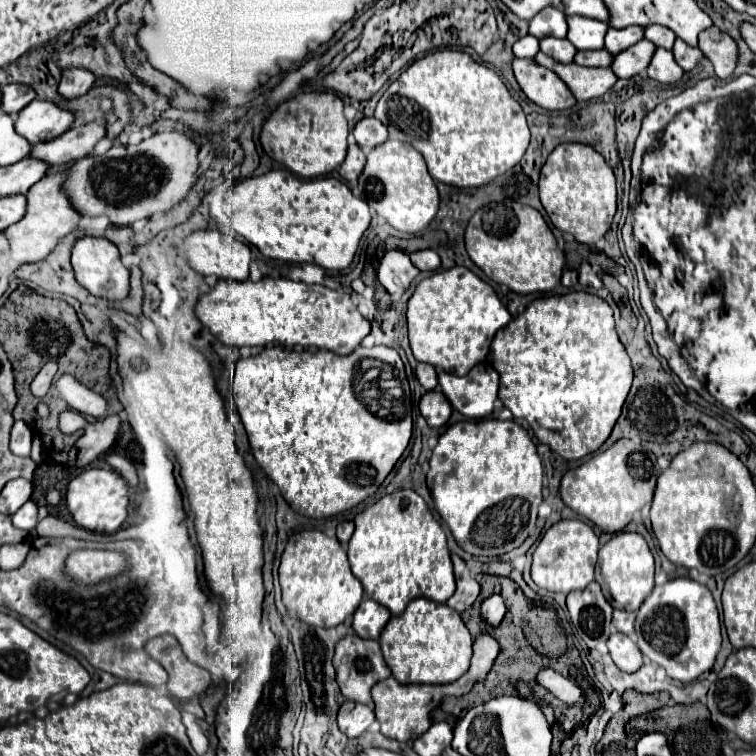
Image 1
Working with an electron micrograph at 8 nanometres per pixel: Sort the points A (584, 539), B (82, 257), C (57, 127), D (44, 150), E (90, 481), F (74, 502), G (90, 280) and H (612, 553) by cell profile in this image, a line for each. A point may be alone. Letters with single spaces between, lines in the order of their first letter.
A
B G
C
D
E F
H

